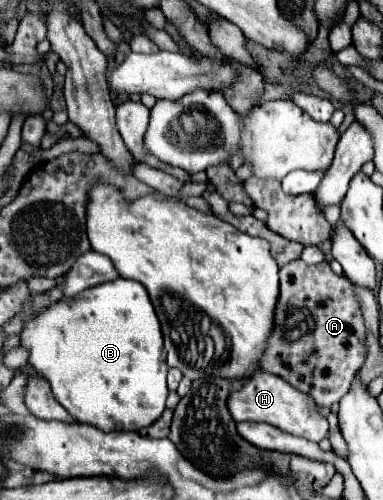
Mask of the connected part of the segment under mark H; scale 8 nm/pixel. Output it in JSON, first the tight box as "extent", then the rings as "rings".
{"extent":[228,371,328,443],"rings":[[[256,371],[256,377],[252,375],[240,391],[234,391],[228,399],[228,409],[238,423],[240,421],[266,421],[286,433],[304,437],[314,443],[322,441],[328,435],[328,421],[326,417],[318,413],[316,401],[310,395],[294,389],[282,377],[276,377],[266,371]]]}

